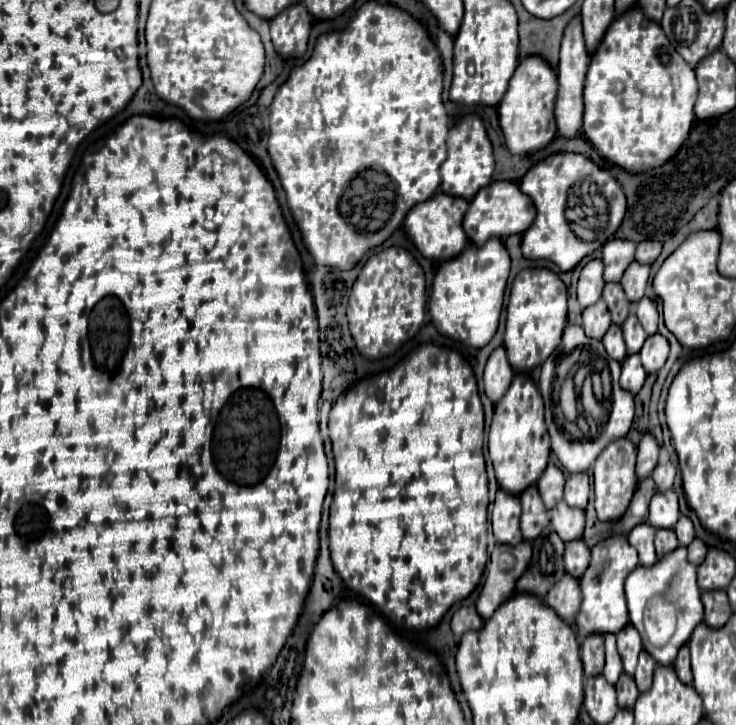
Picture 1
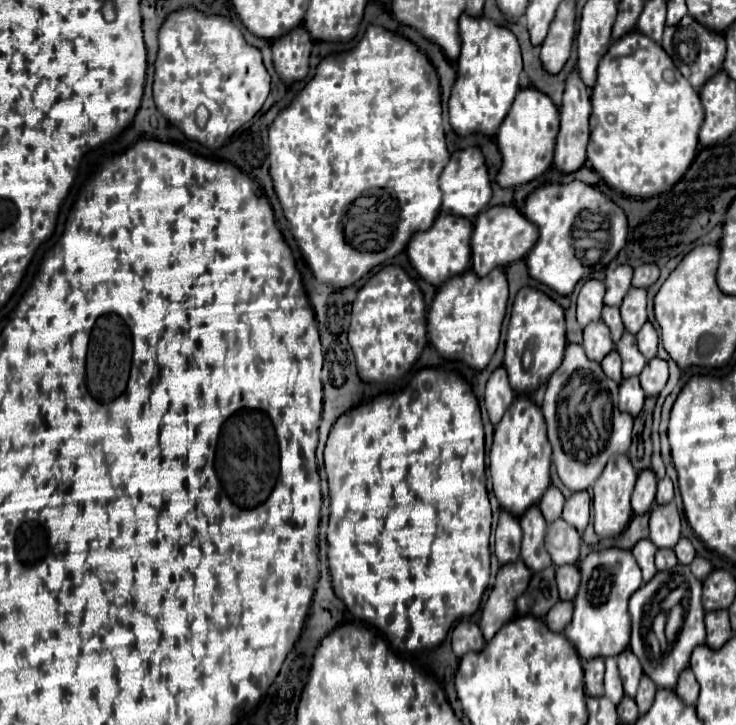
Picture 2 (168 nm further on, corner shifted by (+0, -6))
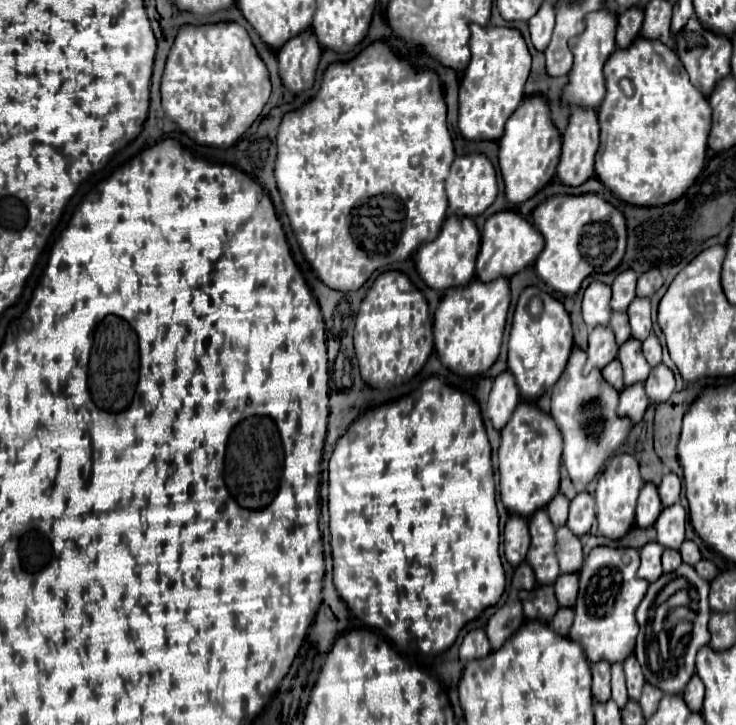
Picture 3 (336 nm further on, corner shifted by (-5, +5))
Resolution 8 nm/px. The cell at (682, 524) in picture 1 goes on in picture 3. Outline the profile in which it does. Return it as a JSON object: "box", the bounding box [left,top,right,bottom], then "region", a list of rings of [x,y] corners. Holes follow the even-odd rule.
{"box":[680,539,700,565],"region":[[[688,539],[680,547],[680,555],[682,555],[682,561],[688,565],[696,565],[696,561],[700,561],[700,551],[698,551],[696,543],[688,541]]]}

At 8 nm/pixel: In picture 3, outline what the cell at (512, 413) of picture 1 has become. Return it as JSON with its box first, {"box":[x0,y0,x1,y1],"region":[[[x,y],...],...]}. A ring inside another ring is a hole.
{"box":[498,401,562,519],"region":[[[520,401],[508,425],[500,433],[502,433],[502,443],[498,449],[500,497],[508,513],[516,513],[528,519],[536,509],[546,507],[548,501],[558,491],[562,437],[552,417],[548,413],[542,413],[542,409],[532,401]]]}

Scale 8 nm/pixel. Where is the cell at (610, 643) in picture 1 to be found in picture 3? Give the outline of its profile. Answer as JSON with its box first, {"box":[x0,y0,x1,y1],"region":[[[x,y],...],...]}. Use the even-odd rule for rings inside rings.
{"box":[612,663,628,707],"region":[[[614,663],[614,665],[612,665],[612,699],[614,699],[620,707],[624,707],[626,701],[628,701],[622,663]]]}

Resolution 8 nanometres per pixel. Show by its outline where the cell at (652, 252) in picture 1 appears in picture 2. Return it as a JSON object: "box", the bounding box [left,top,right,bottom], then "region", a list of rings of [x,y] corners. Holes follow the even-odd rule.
{"box":[633,264,659,288],"region":[[[643,264],[643,266],[635,268],[633,286],[635,288],[649,288],[657,282],[657,278],[659,278],[659,268],[655,264]]]}

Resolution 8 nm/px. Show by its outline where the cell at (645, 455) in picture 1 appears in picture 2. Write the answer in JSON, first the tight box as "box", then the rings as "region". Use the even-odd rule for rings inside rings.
{"box":[631,470,657,516],"region":[[[643,470],[637,478],[637,484],[635,484],[635,490],[633,490],[633,496],[631,496],[631,506],[633,506],[633,512],[637,516],[649,512],[649,508],[653,506],[655,488],[657,488],[655,474],[651,470]]]}

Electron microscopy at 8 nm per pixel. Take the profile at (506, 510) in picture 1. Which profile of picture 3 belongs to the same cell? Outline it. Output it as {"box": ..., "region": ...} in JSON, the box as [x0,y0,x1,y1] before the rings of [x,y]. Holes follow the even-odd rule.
{"box":[504,515,530,567],"region":[[[510,515],[504,527],[504,555],[508,563],[516,567],[520,561],[524,561],[528,547],[530,547],[528,519],[520,515]]]}

